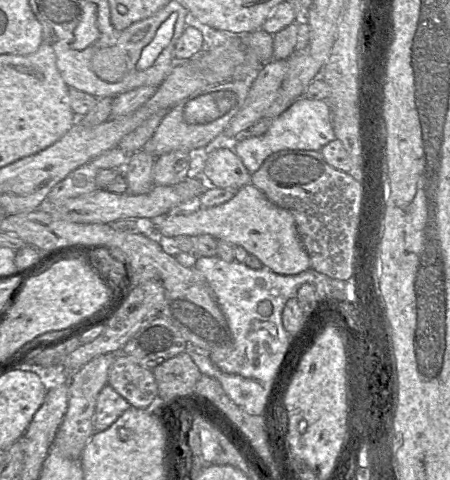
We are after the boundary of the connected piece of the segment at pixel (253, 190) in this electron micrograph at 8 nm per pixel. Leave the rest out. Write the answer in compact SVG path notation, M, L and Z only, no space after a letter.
M248 183L227 202L213 207L195 206L191 212L169 212L152 218L157 237L162 240L180 235L209 234L215 239L243 247L279 275L295 275L310 268L310 259L300 240L294 217L277 206L254 185Z

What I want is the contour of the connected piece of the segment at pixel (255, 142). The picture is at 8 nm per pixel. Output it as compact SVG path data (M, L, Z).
M301 97L278 116L267 132L256 137L239 137L230 142L250 174L256 172L272 154L282 150L320 151L335 139L332 111L328 101Z

